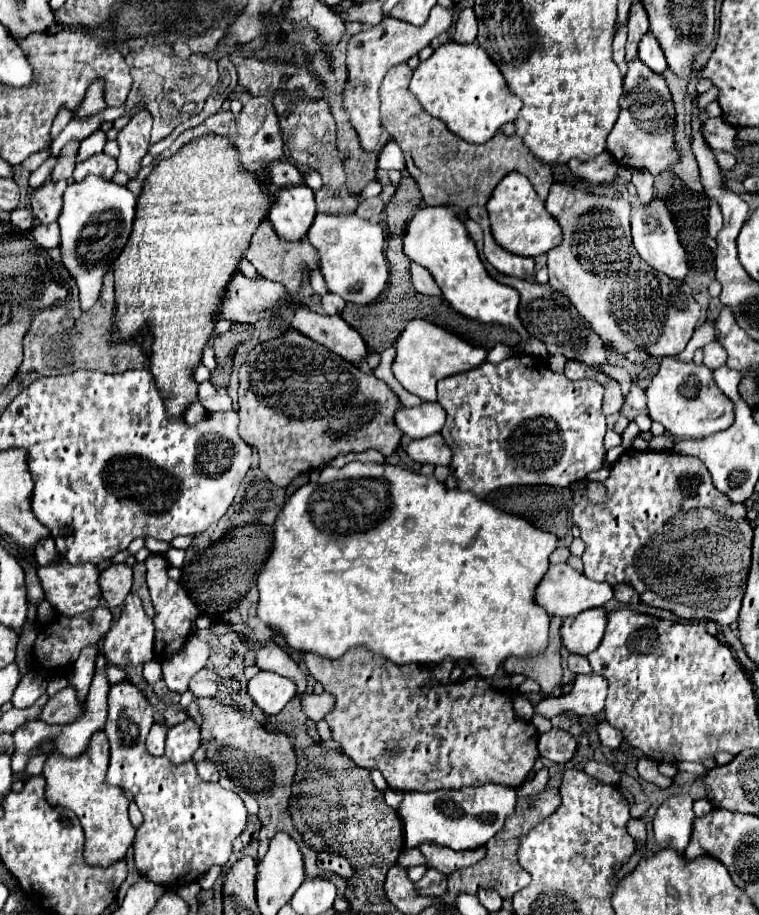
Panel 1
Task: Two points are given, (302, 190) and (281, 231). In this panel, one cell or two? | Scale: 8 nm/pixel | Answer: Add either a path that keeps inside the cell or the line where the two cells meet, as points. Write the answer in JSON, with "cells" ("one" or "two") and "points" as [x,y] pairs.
{"cells":"one","points":[[295,204],[279,220]]}

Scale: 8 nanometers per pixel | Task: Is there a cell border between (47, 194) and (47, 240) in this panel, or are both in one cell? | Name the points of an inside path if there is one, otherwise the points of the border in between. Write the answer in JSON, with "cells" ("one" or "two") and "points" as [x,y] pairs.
{"cells":"two","points":[[36,223],[51,225],[52,223],[57,222]]}

